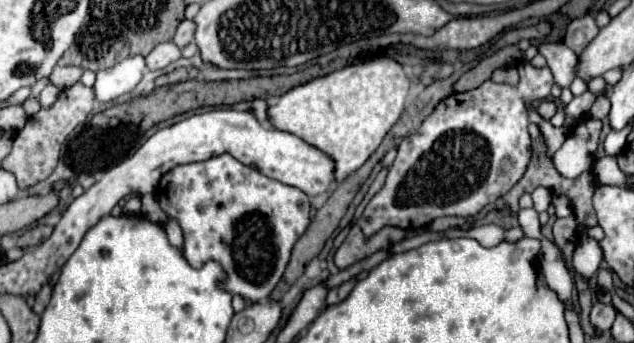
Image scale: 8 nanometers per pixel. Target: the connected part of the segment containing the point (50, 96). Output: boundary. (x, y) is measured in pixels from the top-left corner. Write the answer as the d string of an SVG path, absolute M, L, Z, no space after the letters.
M49 84L43 92L41 92L41 96L39 96L39 102L41 102L41 106L43 108L49 108L55 100L57 100L57 96L61 94L61 90L57 88L57 86L53 86L53 84Z

